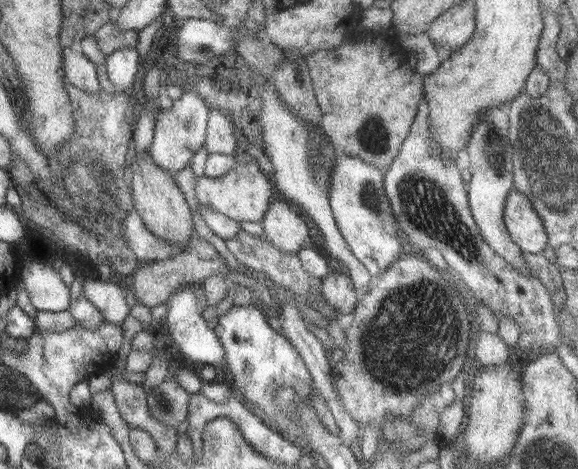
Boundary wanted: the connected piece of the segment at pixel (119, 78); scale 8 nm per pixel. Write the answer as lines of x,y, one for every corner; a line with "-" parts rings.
122,48
105,58
105,66
111,83
120,90
125,91
136,81
136,74
143,64
140,54
134,48

